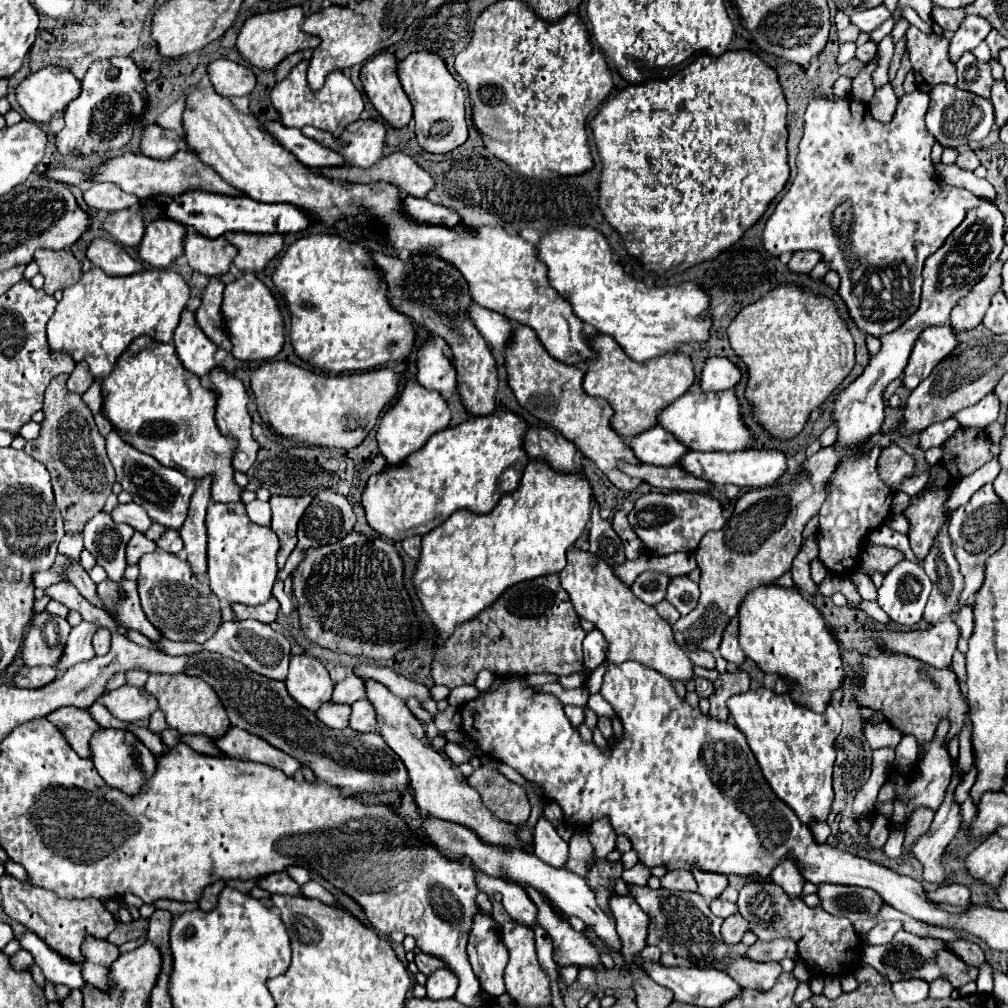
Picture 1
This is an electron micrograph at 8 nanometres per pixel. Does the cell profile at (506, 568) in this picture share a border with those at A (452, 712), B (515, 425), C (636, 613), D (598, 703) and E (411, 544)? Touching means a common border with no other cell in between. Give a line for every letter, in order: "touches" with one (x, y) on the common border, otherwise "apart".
A: apart
B: touches (481, 513)
C: touches (566, 559)
D: apart
E: touches (420, 548)

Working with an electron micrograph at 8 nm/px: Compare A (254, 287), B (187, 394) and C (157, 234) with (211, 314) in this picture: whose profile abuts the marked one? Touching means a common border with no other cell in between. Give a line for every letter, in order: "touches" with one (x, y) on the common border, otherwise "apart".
A: touches (223, 321)
B: apart
C: apart

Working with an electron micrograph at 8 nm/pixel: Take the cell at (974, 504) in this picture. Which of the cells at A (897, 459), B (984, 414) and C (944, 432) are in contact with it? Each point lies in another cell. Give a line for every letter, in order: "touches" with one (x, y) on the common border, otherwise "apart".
A: apart
B: apart
C: apart

